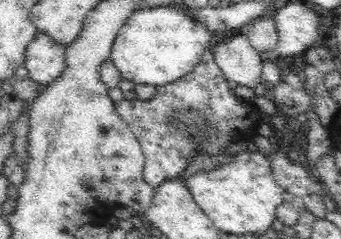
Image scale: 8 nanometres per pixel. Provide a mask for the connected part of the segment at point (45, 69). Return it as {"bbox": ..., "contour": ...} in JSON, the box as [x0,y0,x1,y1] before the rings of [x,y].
{"bbox":[25,33,65,85],"contour":[[[37,33],[25,52],[25,67],[30,81],[38,85],[50,85],[65,70],[65,46]]]}

